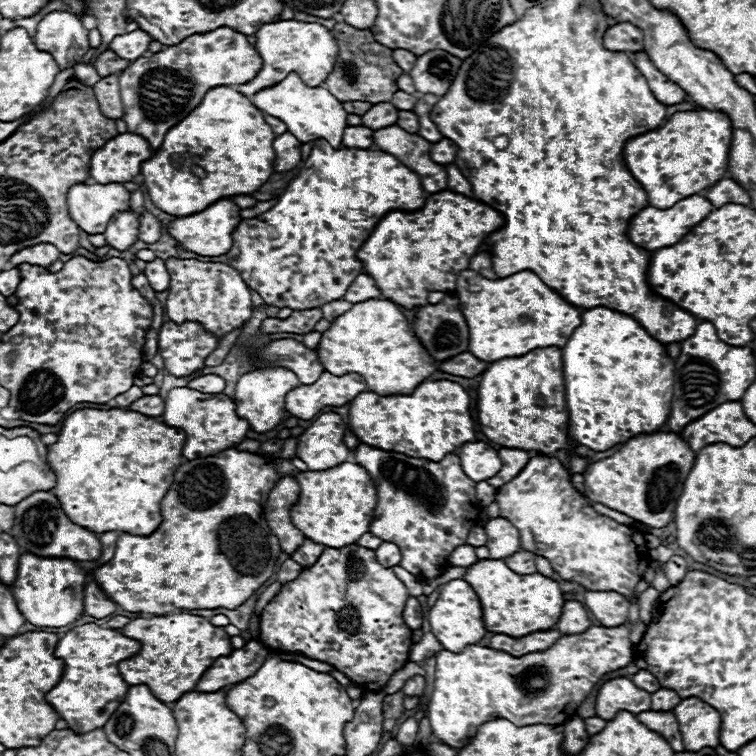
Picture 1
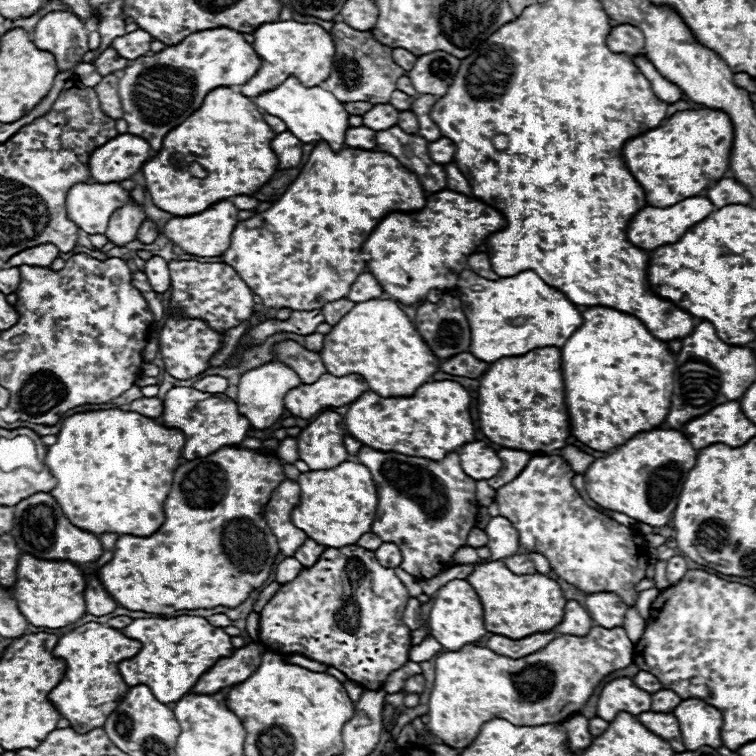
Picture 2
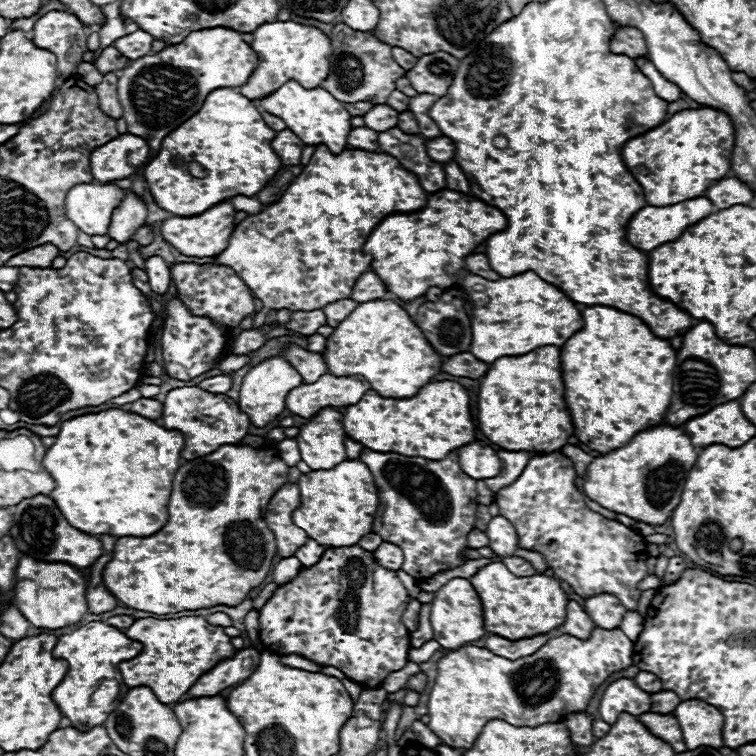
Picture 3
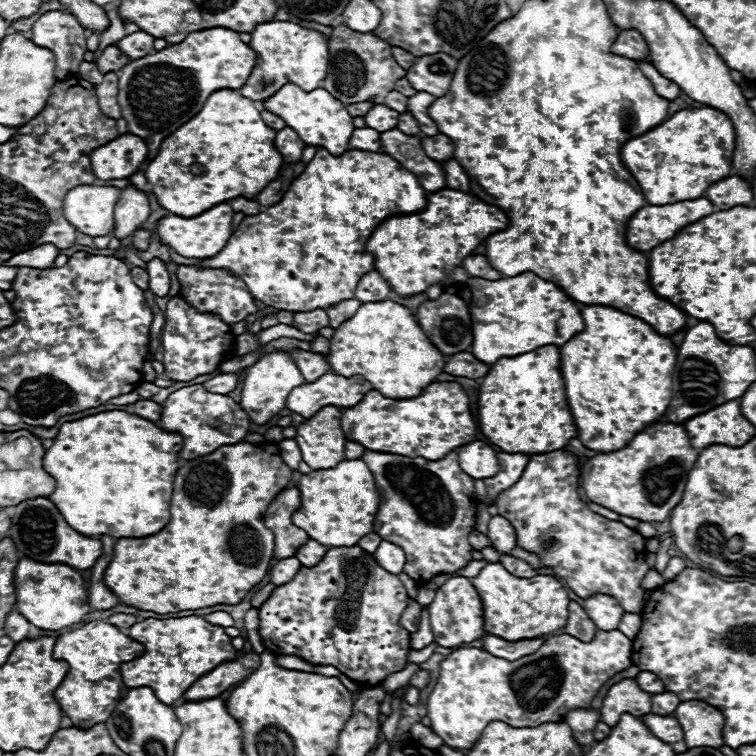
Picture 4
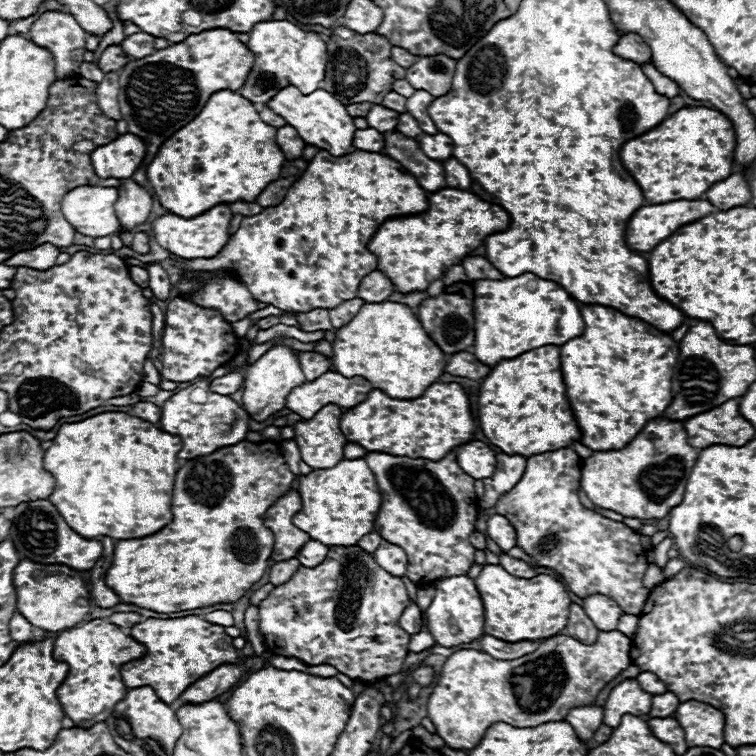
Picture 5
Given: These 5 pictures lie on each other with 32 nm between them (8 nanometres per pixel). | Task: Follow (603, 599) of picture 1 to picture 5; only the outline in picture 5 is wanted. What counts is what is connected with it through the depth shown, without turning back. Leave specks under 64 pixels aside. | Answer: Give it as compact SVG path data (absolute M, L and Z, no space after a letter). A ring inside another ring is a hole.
M592 594L592 596L584 598L582 608L588 614L588 618L596 624L596 628L604 630L604 632L616 630L618 620L624 614L618 608L616 600L612 600L610 596L604 596L604 594Z

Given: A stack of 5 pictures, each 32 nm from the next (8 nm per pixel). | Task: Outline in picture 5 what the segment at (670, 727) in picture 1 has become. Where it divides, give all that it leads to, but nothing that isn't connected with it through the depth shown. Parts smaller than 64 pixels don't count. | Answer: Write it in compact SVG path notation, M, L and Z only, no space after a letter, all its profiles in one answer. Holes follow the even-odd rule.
M670 716L668 718L648 718L646 722L648 722L650 730L654 732L654 736L660 738L662 742L670 744L676 754L688 750L686 742L684 742L684 732L674 718L670 718Z

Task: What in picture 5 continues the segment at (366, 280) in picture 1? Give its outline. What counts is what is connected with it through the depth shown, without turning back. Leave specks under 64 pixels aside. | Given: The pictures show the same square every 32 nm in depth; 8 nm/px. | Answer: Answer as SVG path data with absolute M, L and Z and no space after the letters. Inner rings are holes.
M374 270L370 274L366 274L358 286L358 298L362 298L364 302L382 302L386 300L390 294L394 292L392 282L380 272Z

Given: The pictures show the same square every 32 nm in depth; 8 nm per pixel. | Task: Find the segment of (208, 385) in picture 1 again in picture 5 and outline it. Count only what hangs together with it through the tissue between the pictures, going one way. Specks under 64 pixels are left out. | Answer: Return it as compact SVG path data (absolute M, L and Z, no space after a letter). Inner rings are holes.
M230 372L230 374L226 374L226 376L214 378L208 388L210 388L212 392L216 392L216 394L228 396L228 394L232 394L232 392L236 392L236 390L240 388L242 380L244 380L244 374L242 374L242 372Z

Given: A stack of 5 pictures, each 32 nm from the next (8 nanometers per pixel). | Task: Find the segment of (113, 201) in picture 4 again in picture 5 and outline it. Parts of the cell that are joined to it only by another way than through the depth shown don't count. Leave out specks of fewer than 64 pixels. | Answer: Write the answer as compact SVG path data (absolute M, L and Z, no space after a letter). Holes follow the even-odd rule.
M78 186L64 196L62 212L64 218L76 228L76 232L84 236L112 236L120 228L114 214L116 200L116 188Z

